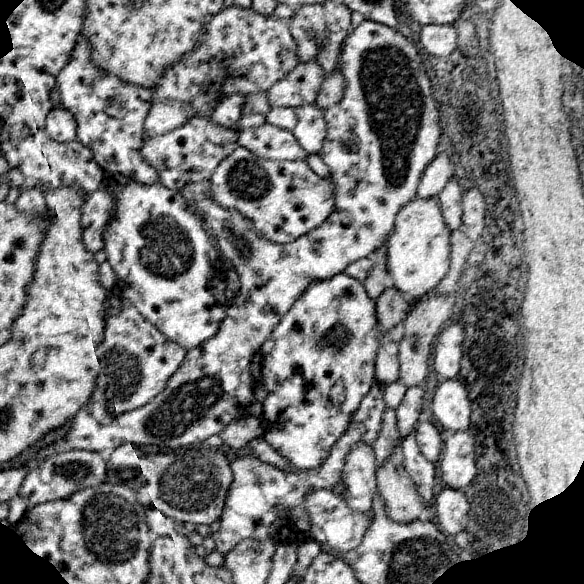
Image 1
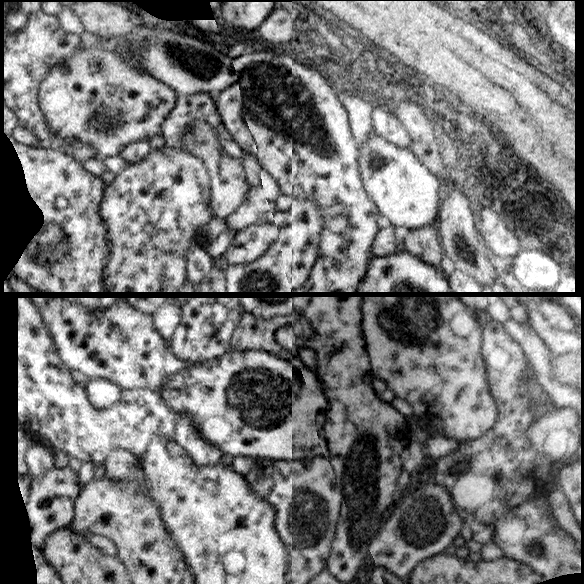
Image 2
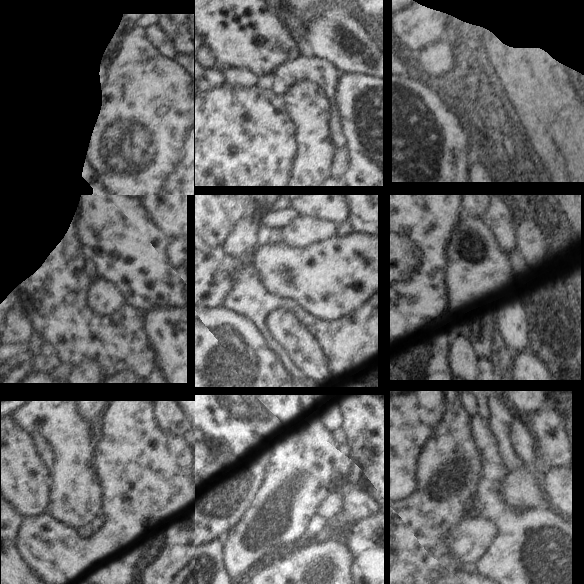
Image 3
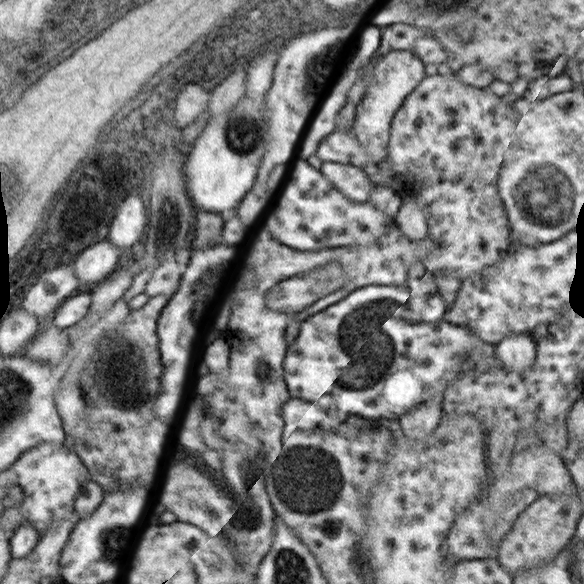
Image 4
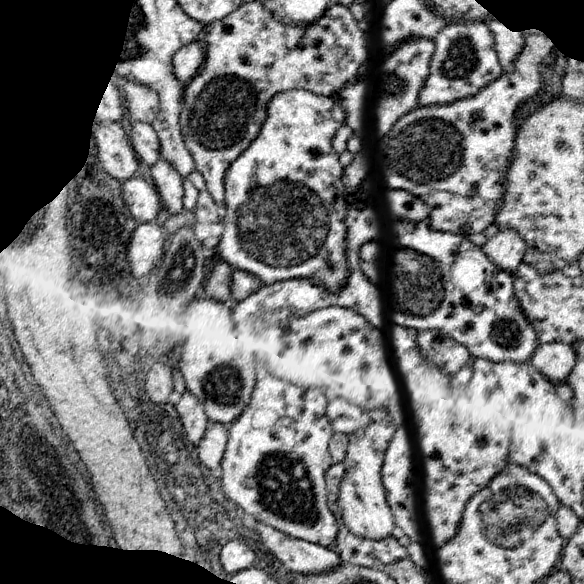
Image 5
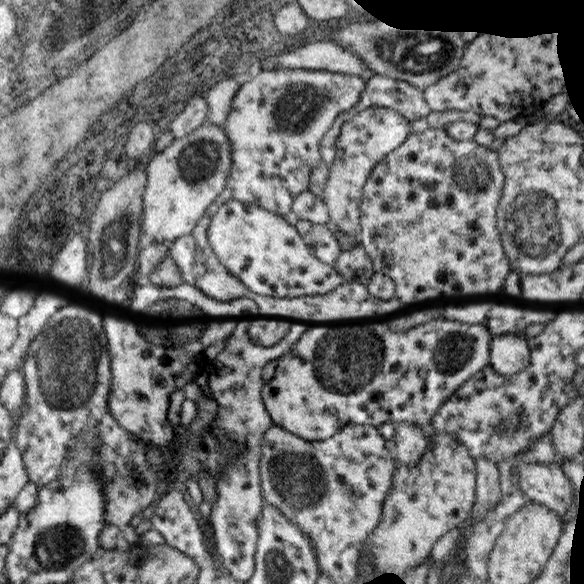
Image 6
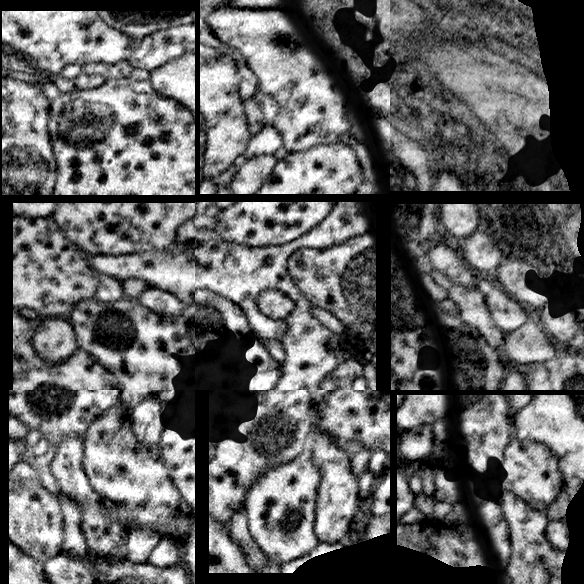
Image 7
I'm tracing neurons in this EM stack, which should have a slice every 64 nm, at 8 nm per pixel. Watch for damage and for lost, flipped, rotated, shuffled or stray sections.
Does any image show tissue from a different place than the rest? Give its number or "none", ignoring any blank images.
none

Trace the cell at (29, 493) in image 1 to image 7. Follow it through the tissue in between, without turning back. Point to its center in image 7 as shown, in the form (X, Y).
(280, 508)

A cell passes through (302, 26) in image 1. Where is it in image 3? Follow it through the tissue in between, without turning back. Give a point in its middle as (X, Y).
(315, 71)

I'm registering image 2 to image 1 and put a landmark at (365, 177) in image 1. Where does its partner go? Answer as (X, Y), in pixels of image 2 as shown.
(314, 178)

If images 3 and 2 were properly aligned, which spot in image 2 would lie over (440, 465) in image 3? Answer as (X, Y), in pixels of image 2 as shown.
(505, 380)

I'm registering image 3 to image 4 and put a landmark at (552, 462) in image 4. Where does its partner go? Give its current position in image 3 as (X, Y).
(34, 405)

